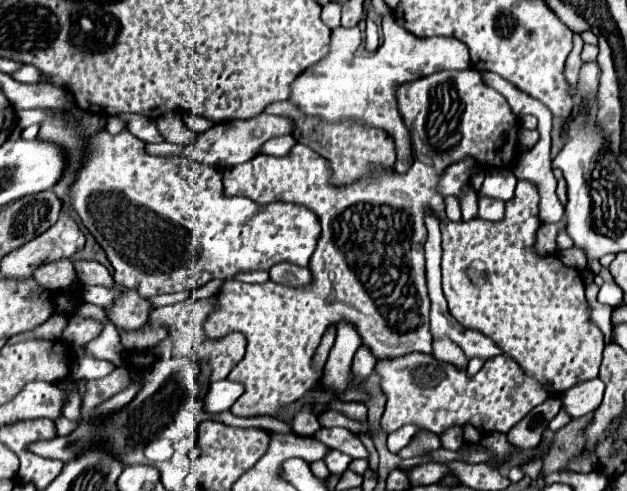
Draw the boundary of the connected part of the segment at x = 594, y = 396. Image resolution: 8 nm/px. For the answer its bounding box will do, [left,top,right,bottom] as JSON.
[562,377,605,417]

